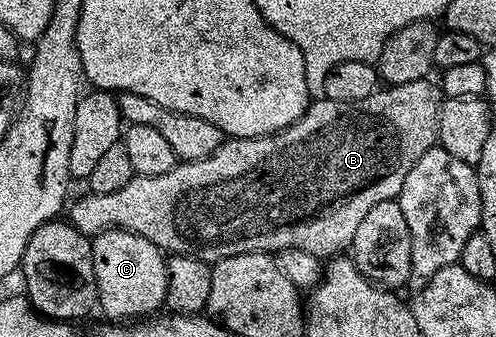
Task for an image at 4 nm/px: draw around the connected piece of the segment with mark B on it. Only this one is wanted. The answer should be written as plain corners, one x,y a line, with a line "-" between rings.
428,78
414,80
410,84
377,88
372,95
364,100
358,100
357,103
335,102
325,97
317,98
293,126
287,126
276,134
267,134
261,138
228,138
221,142
220,147
210,156
193,162
181,161
170,172
162,172
162,176
134,176
130,184
126,184
126,188
118,188
118,192
85,193
85,198
80,198
73,206
71,203
67,207
66,218
74,228
78,228
78,232
89,236
97,235
101,230
129,230
138,236
146,236
146,240
150,240
159,250
169,255
186,254
189,258
197,258
209,264
218,263
226,256
238,256
246,252
275,252
286,248
302,248
302,252
310,252
318,259
328,260
351,247
354,232
358,232
358,224
362,224
366,212
370,212
374,204
399,199
402,184
406,184
406,175
410,173
410,168
418,164
422,152
437,145
440,137
438,120
441,101
442,91
439,85

